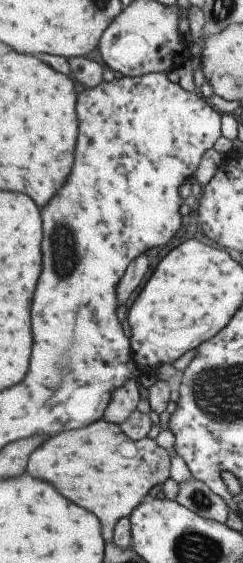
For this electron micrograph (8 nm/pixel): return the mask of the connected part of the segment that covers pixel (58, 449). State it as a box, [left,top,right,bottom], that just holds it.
[25,417,169,544]

